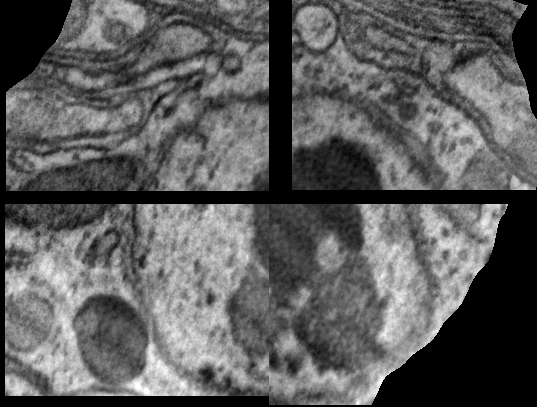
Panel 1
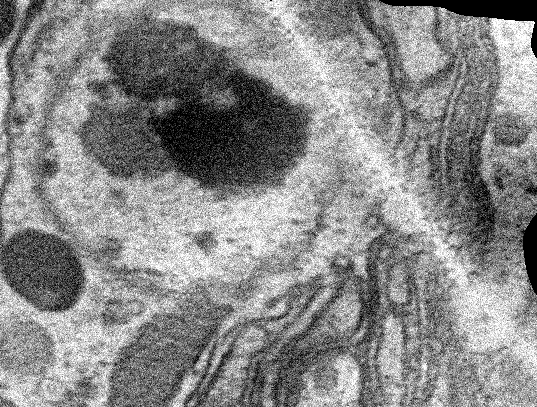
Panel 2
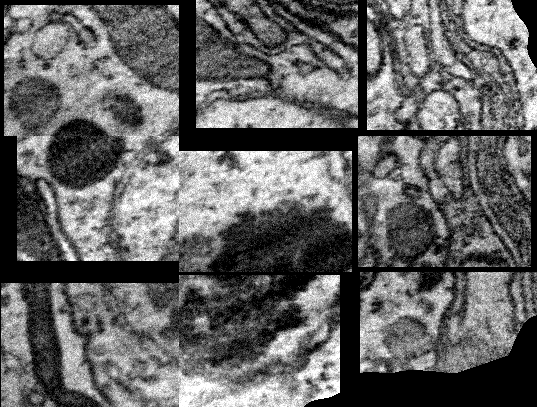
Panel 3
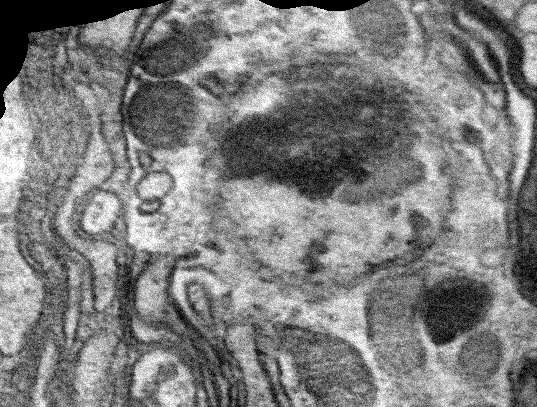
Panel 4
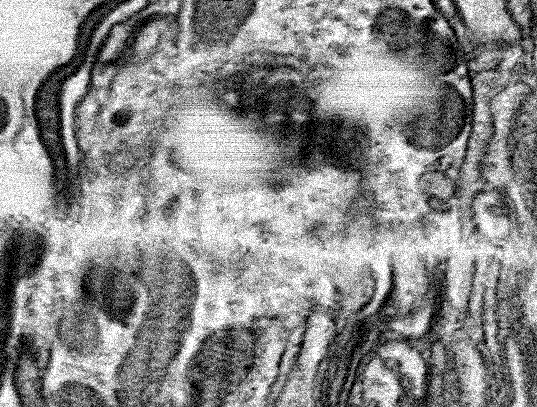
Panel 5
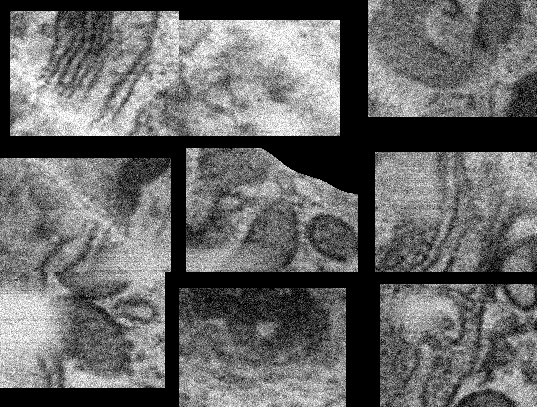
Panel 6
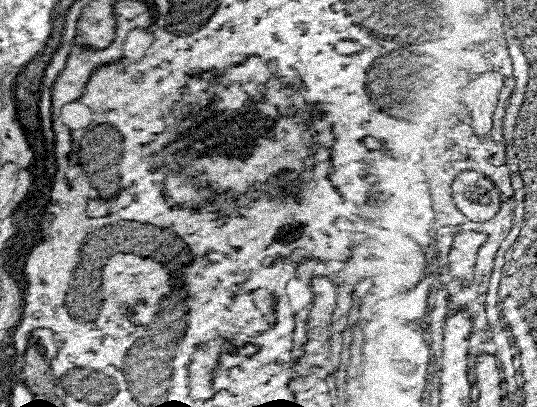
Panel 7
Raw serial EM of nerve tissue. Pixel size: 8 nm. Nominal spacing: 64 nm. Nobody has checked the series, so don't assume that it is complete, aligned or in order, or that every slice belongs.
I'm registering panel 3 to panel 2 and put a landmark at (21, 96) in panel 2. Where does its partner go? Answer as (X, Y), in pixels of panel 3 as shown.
(96, 345)

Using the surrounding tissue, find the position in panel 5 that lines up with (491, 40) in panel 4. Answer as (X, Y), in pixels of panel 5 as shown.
(108, 19)

